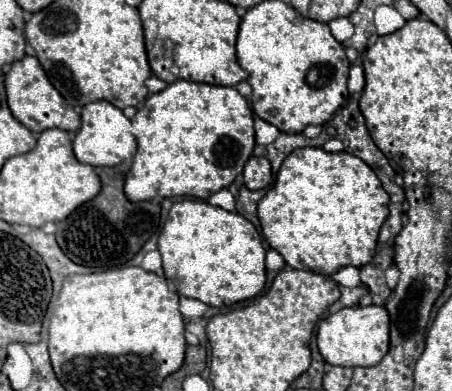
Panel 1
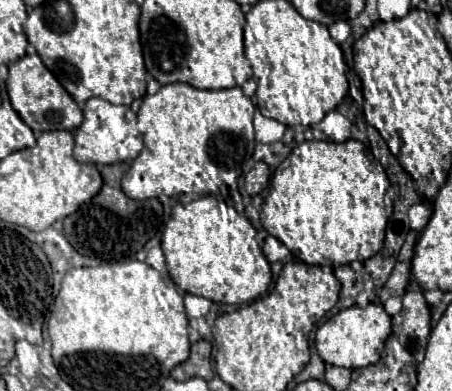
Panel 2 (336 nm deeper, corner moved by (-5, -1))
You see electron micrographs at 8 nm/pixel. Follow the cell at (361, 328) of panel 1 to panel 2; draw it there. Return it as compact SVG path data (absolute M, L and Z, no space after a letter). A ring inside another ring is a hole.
M371 302L365 308L359 306L345 308L335 316L331 316L329 320L325 320L315 334L315 348L319 356L331 366L361 368L375 364L379 360L389 334L391 334L391 316L383 310L381 304Z

